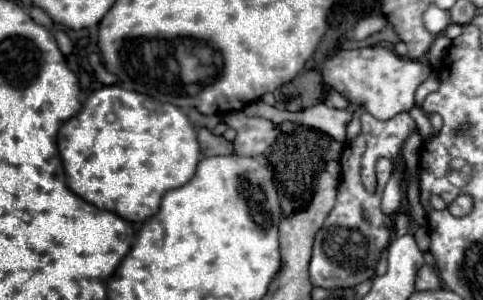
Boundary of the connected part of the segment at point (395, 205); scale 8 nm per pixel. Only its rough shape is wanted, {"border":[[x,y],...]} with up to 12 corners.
{"border":[[402,170],[394,172],[382,194],[382,210],[390,216],[400,212]]}

